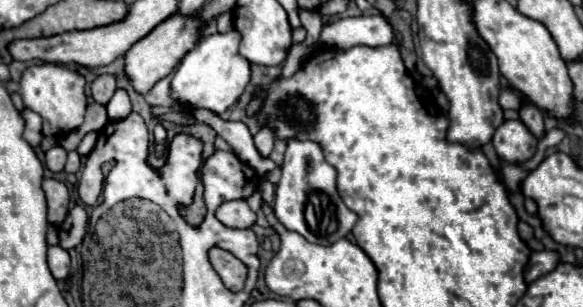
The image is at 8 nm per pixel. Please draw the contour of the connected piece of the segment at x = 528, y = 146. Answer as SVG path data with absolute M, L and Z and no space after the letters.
M516 119L516 121L504 121L496 129L492 145L500 159L504 159L506 163L520 165L536 153L538 141L536 137L532 137L532 133L528 133L526 125Z

